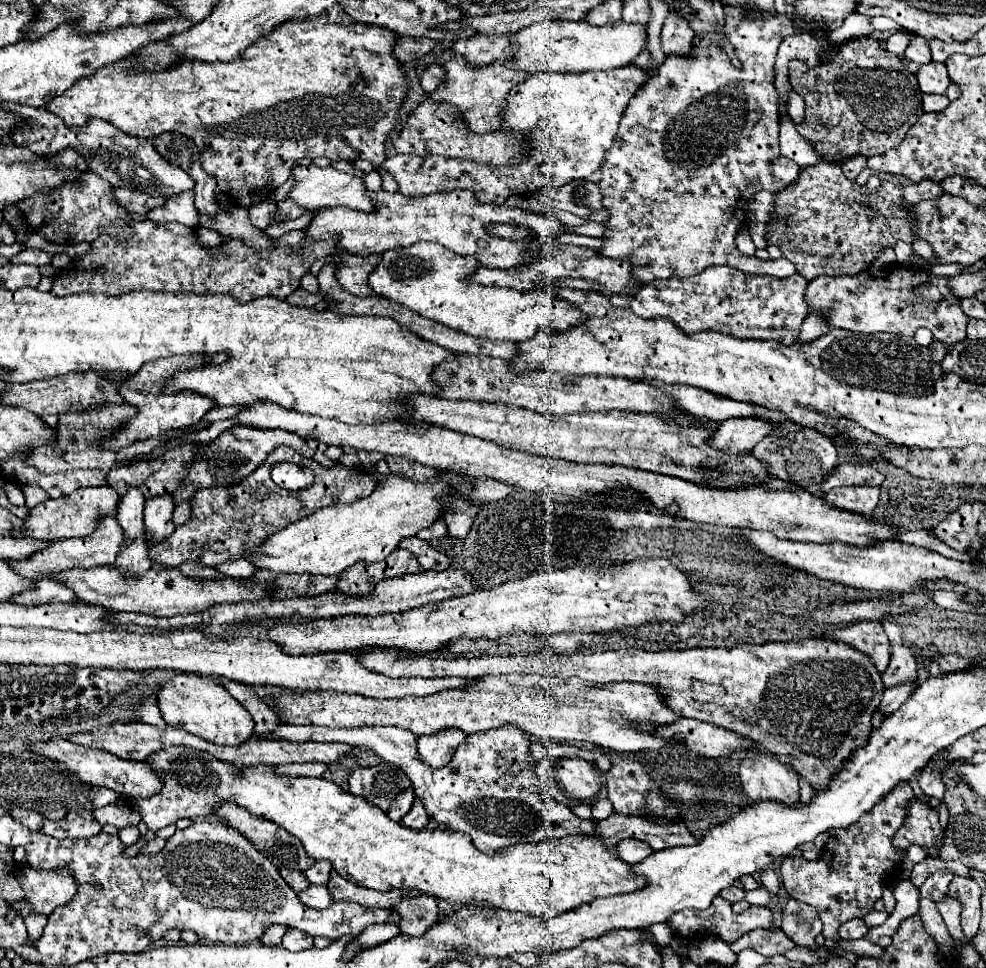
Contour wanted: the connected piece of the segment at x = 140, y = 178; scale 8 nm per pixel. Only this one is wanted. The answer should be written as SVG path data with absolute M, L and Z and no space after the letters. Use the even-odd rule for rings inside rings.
M20 104L2 106L2 108L18 112L20 116L28 120L26 126L18 126L14 130L12 140L16 146L28 146L34 154L54 156L54 154L60 154L62 150L72 148L86 160L88 170L100 174L112 186L136 188L152 196L174 196L178 192L194 188L194 180L178 166L172 166L164 158L160 158L160 154L154 150L150 140L128 136L104 120L90 118L86 126L70 128L70 126L64 126L64 122L60 122L60 118L56 118L46 108L30 108L30 106L20 106Z

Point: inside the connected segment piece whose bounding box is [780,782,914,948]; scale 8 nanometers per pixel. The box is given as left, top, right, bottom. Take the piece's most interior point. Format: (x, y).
(844, 883)

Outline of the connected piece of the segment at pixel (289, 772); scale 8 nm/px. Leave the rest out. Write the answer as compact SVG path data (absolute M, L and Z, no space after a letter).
M324 762L278 766L278 772L284 774L284 776L322 776L326 770L328 770L328 764L324 764Z

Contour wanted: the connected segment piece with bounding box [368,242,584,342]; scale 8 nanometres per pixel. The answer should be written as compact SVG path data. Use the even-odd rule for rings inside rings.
M420 242L410 248L384 252L382 262L368 276L368 284L380 298L394 300L422 318L476 338L520 342L530 340L538 330L566 330L584 320L584 314L580 314L576 306L562 302L562 298L546 290L516 292L512 288L468 284L464 276L472 274L476 268L478 264L474 258L452 254L440 244Z

